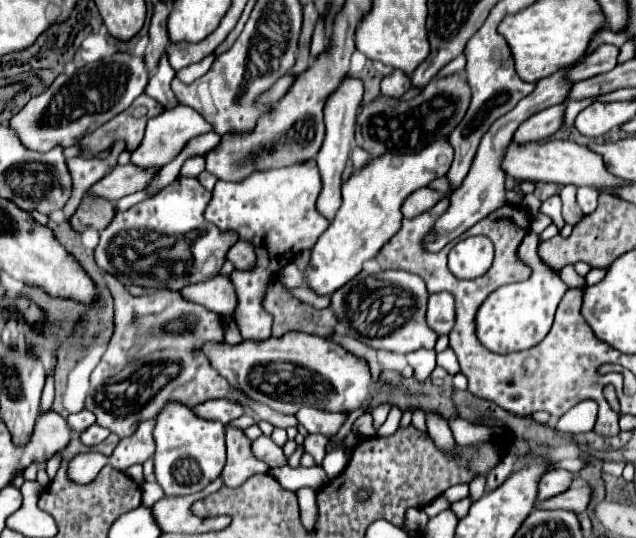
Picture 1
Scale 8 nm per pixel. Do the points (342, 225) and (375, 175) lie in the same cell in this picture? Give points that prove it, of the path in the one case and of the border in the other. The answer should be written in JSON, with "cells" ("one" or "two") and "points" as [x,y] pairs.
{"cells":"one","points":[[352,218]]}

